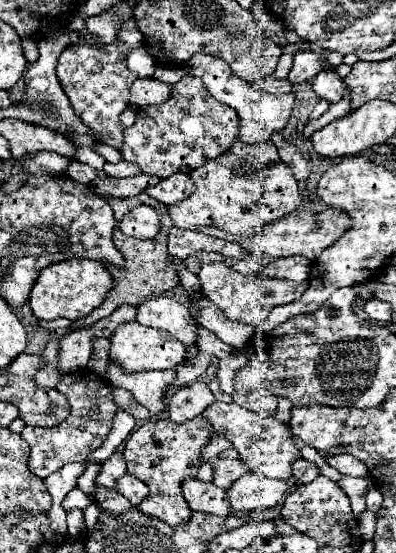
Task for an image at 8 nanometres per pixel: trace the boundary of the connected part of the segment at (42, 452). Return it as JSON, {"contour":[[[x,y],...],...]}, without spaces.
{"contour":[[[91,369],[69,373],[56,389],[67,397],[71,405],[69,419],[51,429],[25,425],[25,429],[21,431],[21,437],[31,447],[29,469],[41,479],[59,471],[67,463],[85,463],[89,453],[99,449],[101,443],[107,439],[113,427],[113,417],[119,409],[117,403],[113,401],[113,385],[105,379],[99,379],[97,373],[93,373]]]}

